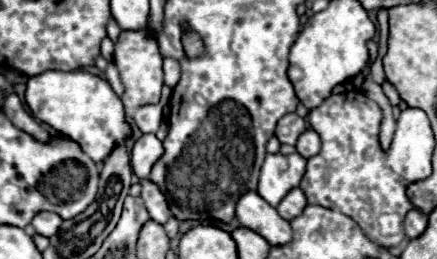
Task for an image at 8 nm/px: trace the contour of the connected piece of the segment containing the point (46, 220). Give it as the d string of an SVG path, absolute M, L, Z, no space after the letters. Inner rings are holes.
M38 212L38 214L32 218L34 230L36 230L38 234L42 234L42 236L48 236L48 238L58 232L60 224L62 224L62 218L60 218L58 214L54 214L54 212Z

